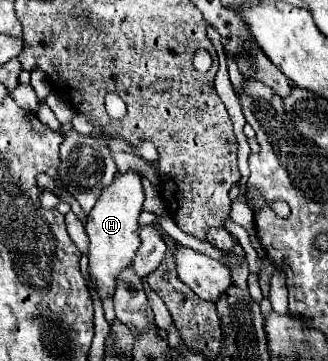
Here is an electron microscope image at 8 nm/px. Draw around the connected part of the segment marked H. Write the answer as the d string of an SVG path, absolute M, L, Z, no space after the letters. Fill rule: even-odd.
M124 173L116 175L112 185L108 185L98 203L94 205L92 213L86 219L86 235L90 239L88 247L88 285L96 285L94 291L98 293L100 301L114 297L114 287L118 285L118 273L132 265L134 253L140 245L138 239L138 215L142 211L144 189L140 183L138 173Z

